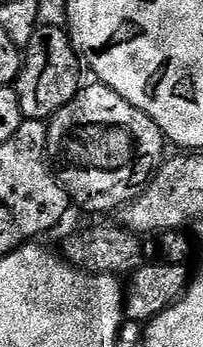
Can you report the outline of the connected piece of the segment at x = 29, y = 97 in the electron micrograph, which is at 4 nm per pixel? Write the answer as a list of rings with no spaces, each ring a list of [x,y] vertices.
[[[62,24],[58,25],[43,25],[42,27],[35,30],[34,35],[31,37],[30,45],[26,46],[25,49],[25,64],[23,67],[22,74],[17,82],[17,88],[19,91],[19,97],[23,100],[23,111],[28,118],[31,119],[47,119],[47,116],[58,114],[60,109],[63,109],[67,104],[74,99],[81,88],[81,80],[79,81],[79,61],[81,65],[81,53],[77,48],[76,42],[73,40],[72,34],[68,32],[66,28],[63,30],[64,26]]]

